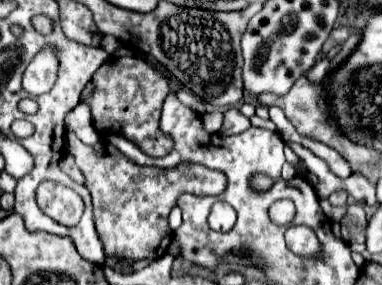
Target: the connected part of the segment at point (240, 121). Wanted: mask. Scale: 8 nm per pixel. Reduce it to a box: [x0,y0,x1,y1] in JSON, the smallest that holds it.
[219,108,251,136]

